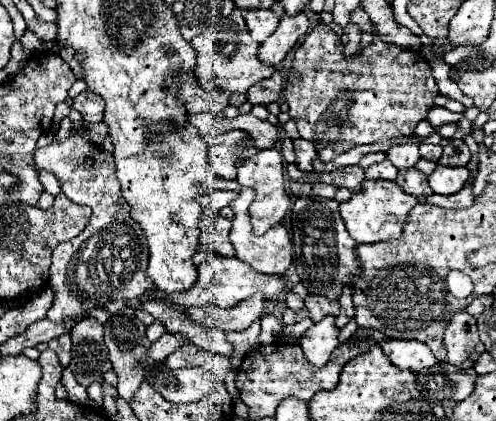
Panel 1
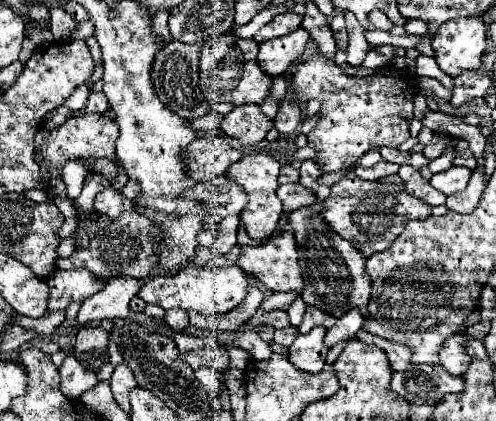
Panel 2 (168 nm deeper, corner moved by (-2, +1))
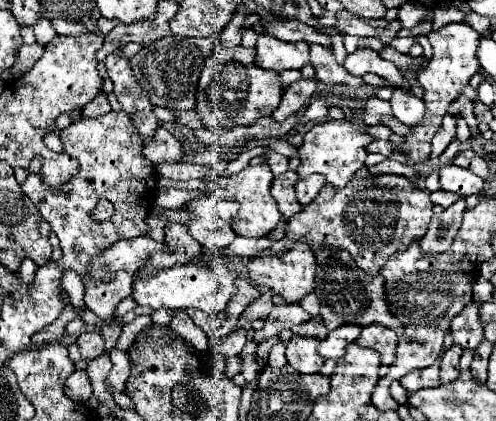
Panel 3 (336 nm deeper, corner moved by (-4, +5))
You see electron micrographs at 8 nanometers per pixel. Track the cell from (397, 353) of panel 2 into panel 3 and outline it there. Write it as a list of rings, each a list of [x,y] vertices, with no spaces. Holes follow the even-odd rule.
[[[371,324],[371,326],[363,326],[361,336],[357,338],[359,346],[367,346],[373,348],[381,354],[381,362],[391,366],[397,358],[397,336],[393,330],[381,326],[381,324]]]

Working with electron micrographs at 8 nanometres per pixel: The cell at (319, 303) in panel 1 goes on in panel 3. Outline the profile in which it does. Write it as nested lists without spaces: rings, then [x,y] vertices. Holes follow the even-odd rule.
[[[311,318],[303,324],[299,324],[295,328],[295,334],[297,336],[317,336],[319,340],[327,338],[327,326],[323,326],[323,320],[317,320],[317,318]]]

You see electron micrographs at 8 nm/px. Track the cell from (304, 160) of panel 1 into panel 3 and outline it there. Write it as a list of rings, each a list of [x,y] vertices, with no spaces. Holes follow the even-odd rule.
[[[311,174],[311,176],[303,178],[303,180],[299,180],[297,186],[295,186],[295,190],[297,190],[297,200],[299,200],[301,204],[313,202],[315,196],[319,194],[319,190],[321,190],[323,186],[325,186],[323,174]]]

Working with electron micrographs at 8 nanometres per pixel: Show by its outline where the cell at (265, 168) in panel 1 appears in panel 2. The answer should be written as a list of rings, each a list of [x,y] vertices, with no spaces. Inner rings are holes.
[[[249,154],[243,160],[231,164],[229,170],[227,170],[227,176],[233,178],[243,188],[243,192],[249,196],[249,202],[241,212],[241,222],[243,222],[247,236],[253,238],[253,240],[263,240],[263,238],[271,236],[277,228],[279,218],[281,218],[281,212],[283,212],[281,200],[275,194],[279,168],[281,168],[281,164],[267,154]]]

